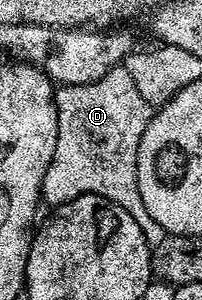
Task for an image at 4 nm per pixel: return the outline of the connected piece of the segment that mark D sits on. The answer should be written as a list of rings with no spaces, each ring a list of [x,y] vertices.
[[[122,65],[114,66],[97,81],[91,84],[60,85],[55,91],[56,119],[59,123],[56,132],[55,153],[43,176],[41,185],[42,201],[51,208],[85,194],[97,194],[130,212],[144,230],[145,239],[150,245],[157,245],[165,233],[161,225],[151,220],[143,208],[138,184],[138,146],[153,115],[153,108],[140,94],[130,74]]]

